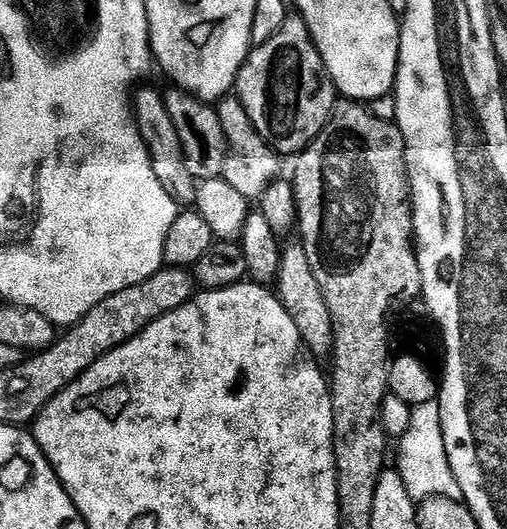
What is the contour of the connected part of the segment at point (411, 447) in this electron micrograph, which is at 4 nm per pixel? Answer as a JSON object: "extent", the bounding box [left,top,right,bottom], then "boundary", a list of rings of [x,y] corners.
{"extent":[396,400,462,503],"boundary":[[[437,400],[420,403],[409,410],[410,422],[398,441],[398,463],[396,470],[403,477],[408,495],[415,503],[421,503],[433,497],[443,497],[453,501],[462,501],[460,483],[448,463],[448,451],[444,447],[446,430],[440,419],[440,407]]]}

